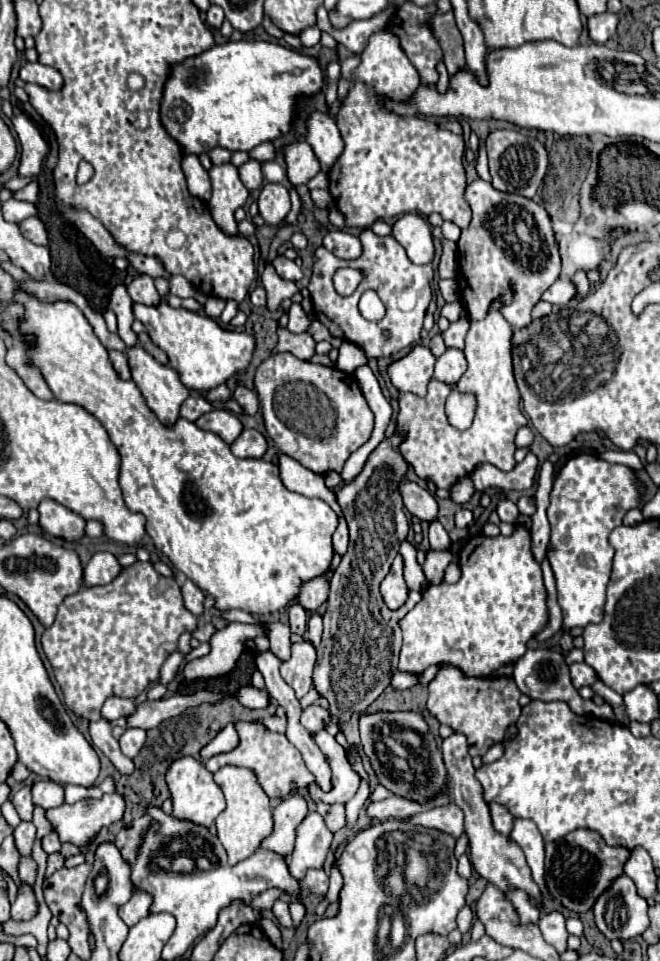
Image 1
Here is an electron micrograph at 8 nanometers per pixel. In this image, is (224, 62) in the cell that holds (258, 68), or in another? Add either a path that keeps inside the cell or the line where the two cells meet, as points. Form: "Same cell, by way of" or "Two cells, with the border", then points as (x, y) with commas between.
Same cell, by way of (241, 69)

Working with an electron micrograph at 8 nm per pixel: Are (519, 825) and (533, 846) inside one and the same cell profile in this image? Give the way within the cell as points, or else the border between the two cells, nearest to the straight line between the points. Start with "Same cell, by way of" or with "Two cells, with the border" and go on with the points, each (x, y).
Same cell, by way of (534, 845)

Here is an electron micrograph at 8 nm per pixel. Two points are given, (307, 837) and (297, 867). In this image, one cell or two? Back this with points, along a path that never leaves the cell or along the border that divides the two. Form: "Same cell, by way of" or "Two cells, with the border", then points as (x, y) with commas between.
Same cell, by way of (301, 852)

